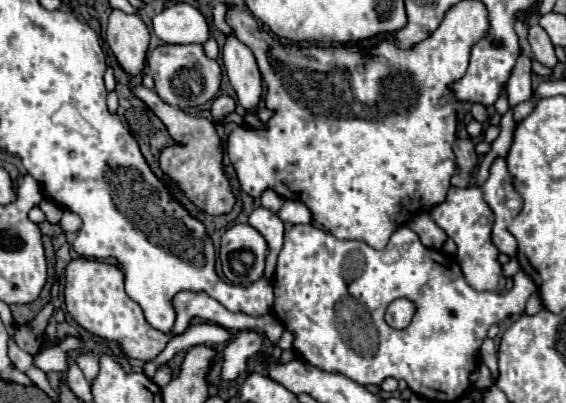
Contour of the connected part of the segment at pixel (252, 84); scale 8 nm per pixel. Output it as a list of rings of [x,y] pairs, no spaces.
[[[228,34],[222,48],[222,60],[230,84],[236,90],[238,104],[242,104],[248,112],[254,112],[262,94],[262,78],[252,50],[240,42],[236,34]]]

